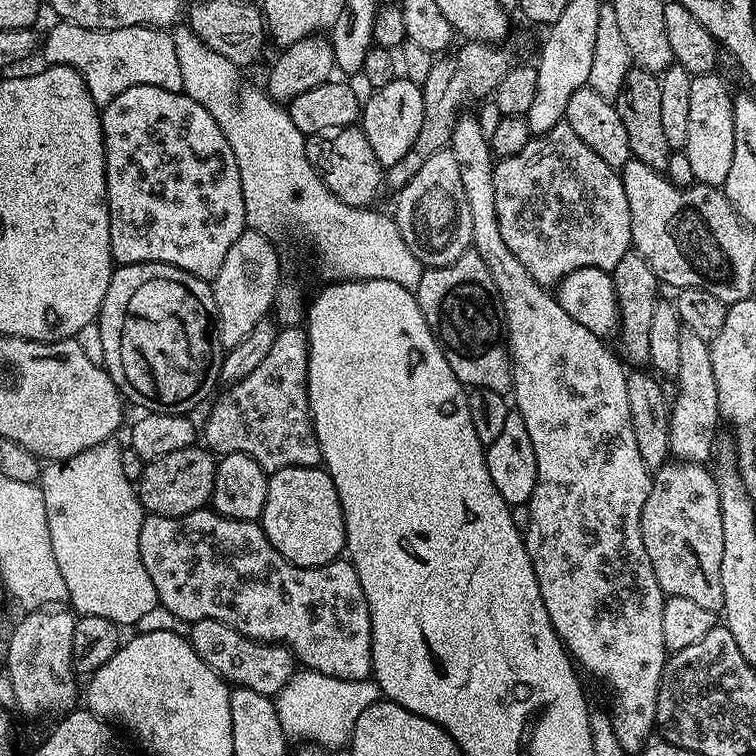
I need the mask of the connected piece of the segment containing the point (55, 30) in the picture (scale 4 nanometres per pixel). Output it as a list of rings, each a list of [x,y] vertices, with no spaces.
[[[60,20],[49,30],[45,40],[43,37],[40,50],[44,52],[47,65],[70,65],[78,70],[97,107],[103,108],[122,91],[148,83],[148,80],[144,80],[144,32],[148,29],[142,27],[140,32],[128,32],[123,27],[119,30],[96,31]]]

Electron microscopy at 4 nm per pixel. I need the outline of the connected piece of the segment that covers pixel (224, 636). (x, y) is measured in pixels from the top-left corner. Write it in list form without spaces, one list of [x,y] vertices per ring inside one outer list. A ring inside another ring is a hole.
[[[194,620],[189,628],[192,629],[186,632],[186,638],[192,643],[194,654],[198,654],[198,658],[202,658],[202,662],[206,662],[206,666],[210,666],[210,670],[218,673],[229,685],[258,690],[258,694],[275,698],[298,671],[296,657],[283,644],[252,640],[217,620]]]

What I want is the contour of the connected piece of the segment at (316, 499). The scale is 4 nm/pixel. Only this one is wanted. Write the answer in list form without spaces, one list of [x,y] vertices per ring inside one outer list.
[[[323,467],[279,468],[268,478],[266,506],[260,515],[259,525],[264,529],[270,546],[294,566],[317,568],[332,560],[341,559],[346,548],[344,515],[338,490]]]

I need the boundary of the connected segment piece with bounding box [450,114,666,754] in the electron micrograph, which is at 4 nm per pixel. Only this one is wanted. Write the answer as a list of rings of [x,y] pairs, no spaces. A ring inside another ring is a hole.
[[[461,114],[456,119],[454,134],[450,151],[454,158],[458,158],[458,166],[462,170],[462,190],[466,190],[466,202],[470,206],[470,230],[472,231],[472,248],[482,254],[482,262],[490,269],[490,278],[494,278],[494,286],[498,286],[500,295],[500,307],[504,309],[506,321],[506,343],[510,349],[512,358],[512,390],[511,399],[514,401],[515,411],[522,414],[522,422],[526,422],[526,431],[530,433],[530,442],[534,445],[534,458],[538,462],[538,478],[534,482],[534,494],[528,499],[527,506],[530,510],[529,528],[523,532],[524,545],[532,559],[534,574],[538,578],[538,590],[542,590],[542,602],[546,602],[546,614],[550,614],[550,622],[554,630],[560,635],[560,641],[568,649],[569,656],[573,661],[578,662],[581,669],[584,668],[592,676],[597,676],[606,687],[612,691],[612,708],[610,715],[614,734],[618,734],[618,743],[626,754],[639,754],[649,743],[656,727],[656,707],[658,706],[658,686],[664,673],[664,662],[666,649],[662,642],[662,606],[666,599],[664,592],[658,586],[658,578],[654,578],[654,566],[650,566],[650,554],[646,554],[646,546],[642,546],[642,506],[646,506],[646,498],[652,489],[653,473],[648,471],[646,462],[642,462],[642,454],[638,454],[638,442],[634,442],[634,430],[630,426],[630,406],[626,398],[626,375],[625,365],[621,362],[615,351],[607,348],[605,341],[596,336],[586,326],[574,322],[566,310],[557,302],[555,295],[545,285],[534,282],[510,254],[510,246],[502,242],[502,232],[498,230],[498,212],[494,210],[494,178],[492,170],[494,157],[489,137],[485,136],[480,125],[479,115]]]

